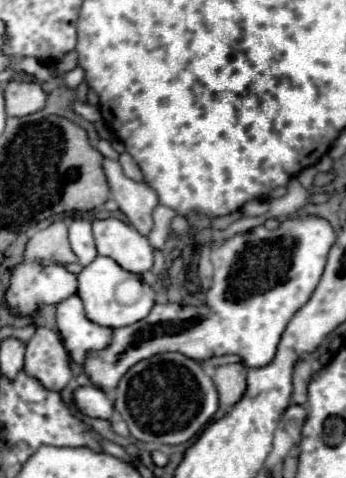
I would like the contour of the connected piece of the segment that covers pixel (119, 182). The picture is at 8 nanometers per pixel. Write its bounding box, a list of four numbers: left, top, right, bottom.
[103,159,157,235]

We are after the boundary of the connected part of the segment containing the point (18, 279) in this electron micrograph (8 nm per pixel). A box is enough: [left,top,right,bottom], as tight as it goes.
[5,261,77,315]

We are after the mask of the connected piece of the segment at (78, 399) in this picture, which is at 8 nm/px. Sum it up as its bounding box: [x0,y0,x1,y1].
[75,387,115,419]

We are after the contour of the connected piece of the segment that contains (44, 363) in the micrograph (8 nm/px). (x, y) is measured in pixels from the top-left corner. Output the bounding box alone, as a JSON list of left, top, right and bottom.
[25,327,71,391]

